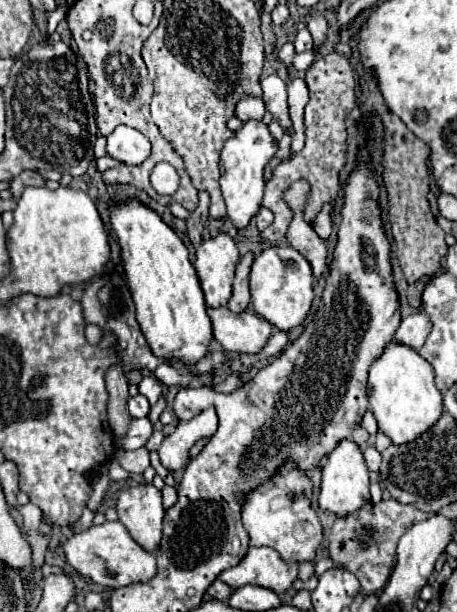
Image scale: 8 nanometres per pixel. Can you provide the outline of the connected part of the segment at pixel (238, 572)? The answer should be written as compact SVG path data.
M249 548L245 558L225 570L219 580L227 582L231 588L241 588L245 584L255 584L263 588L271 588L277 594L283 594L291 588L297 578L299 564L293 560L283 560L273 548Z

